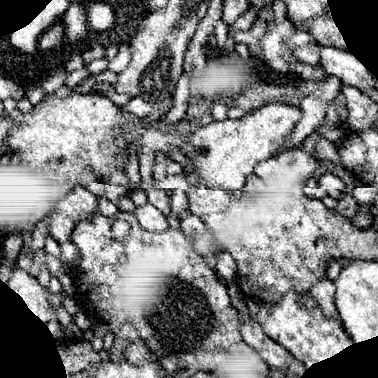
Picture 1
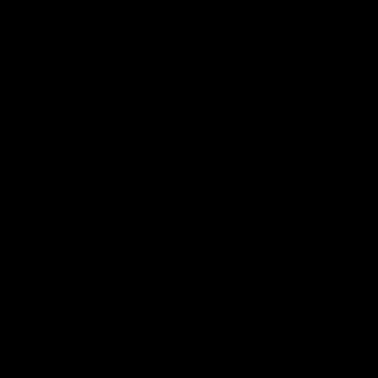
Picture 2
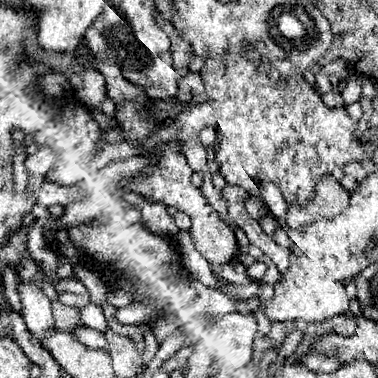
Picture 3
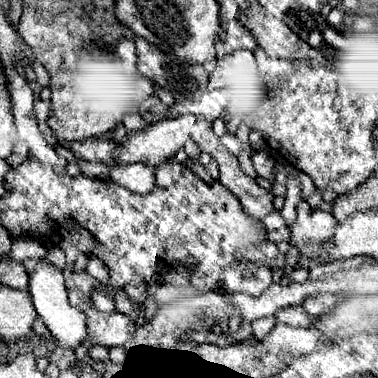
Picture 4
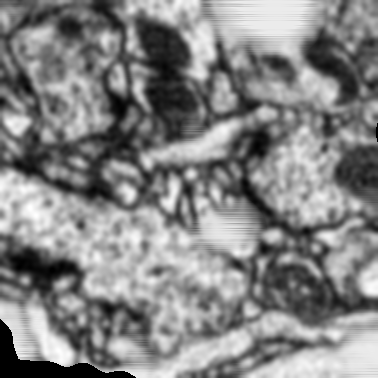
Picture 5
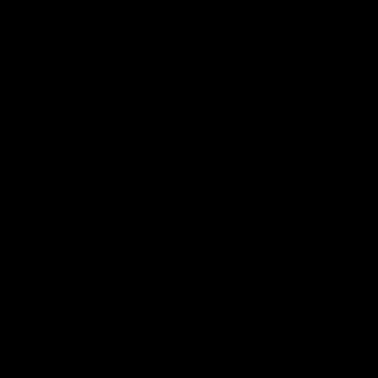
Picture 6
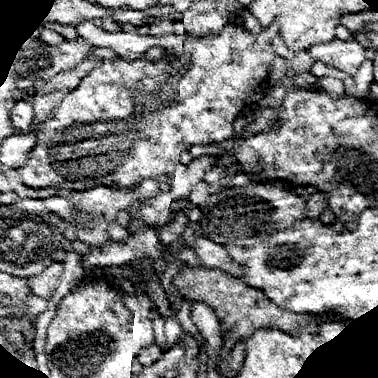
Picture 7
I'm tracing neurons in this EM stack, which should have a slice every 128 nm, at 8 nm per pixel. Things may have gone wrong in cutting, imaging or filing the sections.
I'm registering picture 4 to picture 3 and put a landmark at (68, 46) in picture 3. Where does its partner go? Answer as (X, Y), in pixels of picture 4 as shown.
(95, 13)

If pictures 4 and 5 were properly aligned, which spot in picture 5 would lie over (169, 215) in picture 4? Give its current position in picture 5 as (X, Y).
(146, 258)

